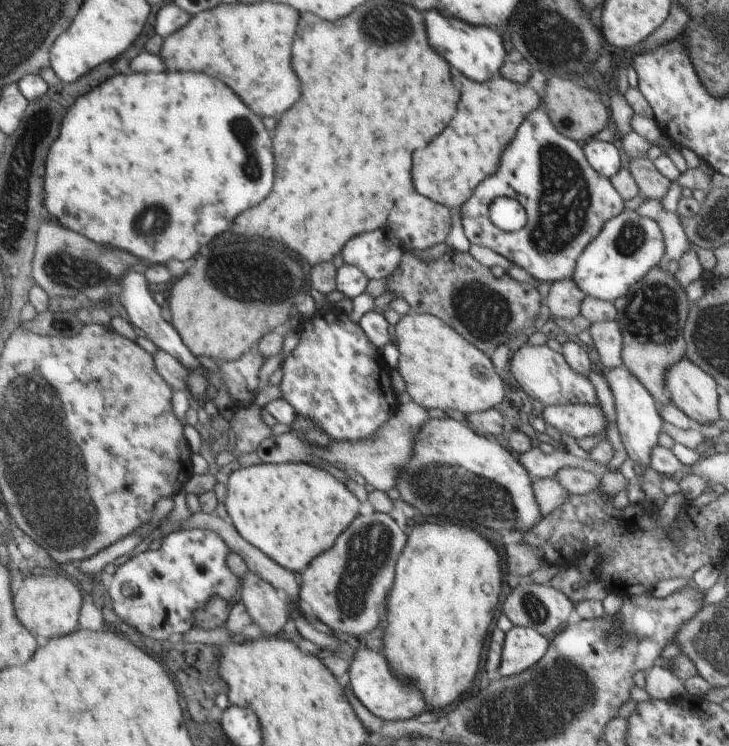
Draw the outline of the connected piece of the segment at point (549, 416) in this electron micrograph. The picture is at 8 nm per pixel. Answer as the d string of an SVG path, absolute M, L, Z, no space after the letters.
M568 404L545 406L540 415L560 434L584 438L595 434L606 435L608 420L601 406Z

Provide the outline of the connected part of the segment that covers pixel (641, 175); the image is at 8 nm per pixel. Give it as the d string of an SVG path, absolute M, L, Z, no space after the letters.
M650 159L631 160L629 170L641 194L647 199L662 199L666 196L671 180L658 170Z

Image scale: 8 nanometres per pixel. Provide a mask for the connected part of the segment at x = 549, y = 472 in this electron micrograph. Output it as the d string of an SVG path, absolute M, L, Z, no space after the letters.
M531 447L524 453L518 453L516 460L526 468L526 472L533 479L554 477L558 470L566 467L578 467L599 476L606 472L616 471L609 468L607 464L576 457L569 452L554 451L552 454L545 454L538 447Z

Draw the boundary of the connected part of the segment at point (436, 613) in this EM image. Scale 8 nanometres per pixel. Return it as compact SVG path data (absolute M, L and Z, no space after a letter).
M459 522L446 524L416 524L407 535L406 546L396 561L396 580L388 598L388 628L384 636L382 654L390 670L402 682L412 682L434 709L456 702L466 692L476 672L488 628L494 622L494 612L500 606L502 592L502 556L482 534Z

